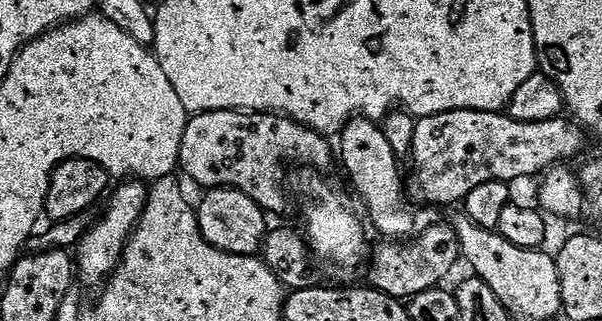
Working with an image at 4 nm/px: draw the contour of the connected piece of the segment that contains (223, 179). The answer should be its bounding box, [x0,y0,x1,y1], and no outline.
[179,110,333,215]

